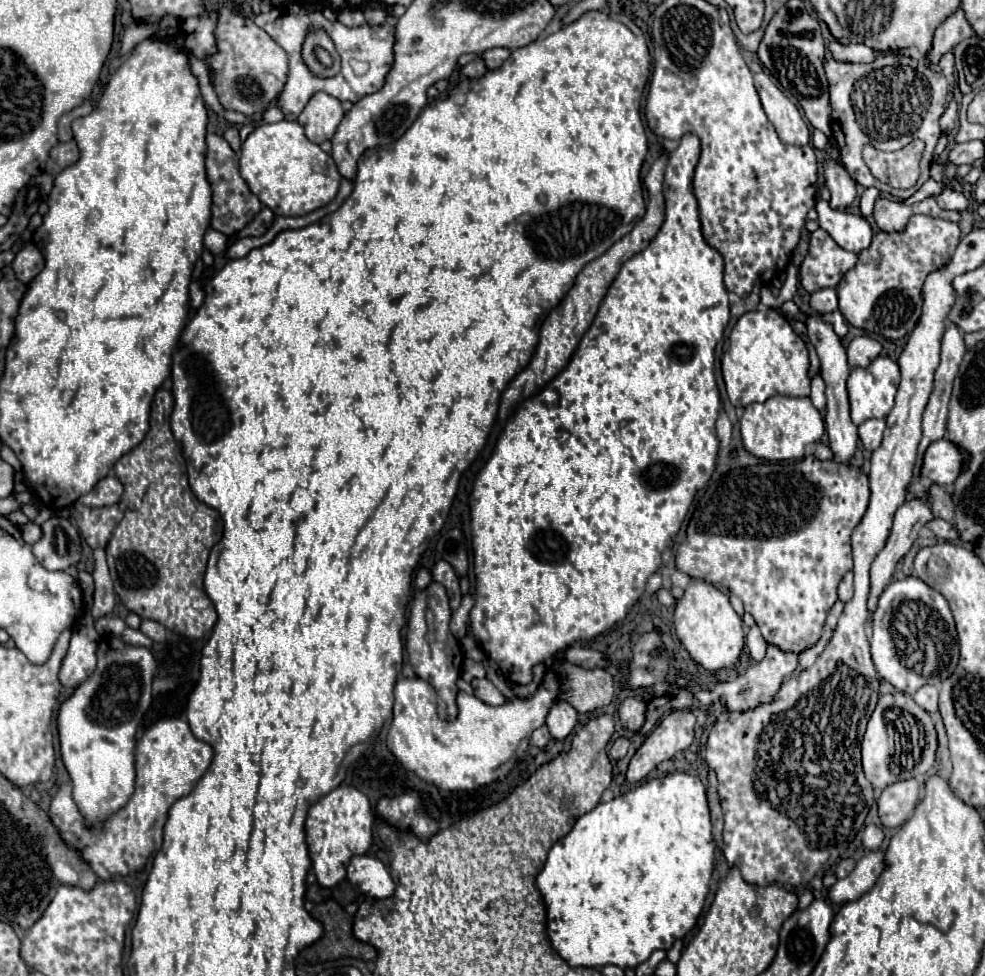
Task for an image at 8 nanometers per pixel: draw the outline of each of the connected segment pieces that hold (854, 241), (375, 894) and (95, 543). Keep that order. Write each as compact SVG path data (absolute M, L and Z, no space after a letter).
M827 201L817 203L819 227L825 229L833 241L845 251L859 253L869 247L873 239L873 229L865 217L853 215L849 211L835 211Z
M355 855L351 859L347 867L347 879L374 900L386 899L395 891L395 883L387 867L369 855Z
M81 503L71 505L71 519L75 519L81 537L87 541L89 547L105 547L115 525L121 521L123 513L119 511L117 505L111 507L101 507L101 509L91 509Z

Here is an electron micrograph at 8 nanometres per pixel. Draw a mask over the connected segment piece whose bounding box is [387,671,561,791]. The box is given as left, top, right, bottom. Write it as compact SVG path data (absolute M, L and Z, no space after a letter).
M547 671L543 677L543 683L539 685L537 693L529 699L511 699L505 705L499 707L491 707L483 701L479 701L475 695L467 695L463 691L459 691L456 697L458 706L458 716L455 721L443 721L437 715L435 709L435 691L433 687L429 687L429 683L425 683L423 679L415 677L415 679L407 679L407 677L399 677L397 685L395 685L395 705L393 705L393 721L389 727L389 735L387 735L387 747L389 751L397 757L399 763L403 763L403 767L407 771L413 771L419 779L433 783L439 789L445 791L473 791L479 789L483 785L491 785L493 781L503 779L505 775L499 773L501 765L505 765L517 751L517 745L527 739L533 729L545 725L547 713L553 707L553 703L559 697L559 675L555 671Z

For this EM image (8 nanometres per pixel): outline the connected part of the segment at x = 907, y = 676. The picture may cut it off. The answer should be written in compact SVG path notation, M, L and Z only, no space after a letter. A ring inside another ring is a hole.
M905 577L893 581L879 597L877 609L871 619L871 659L877 673L891 683L895 689L913 695L927 683L941 681L949 677L957 667L959 645L957 645L957 631L955 621L949 609L949 603L941 593L931 589L919 577ZM931 643L937 651L939 673L925 677L923 663L925 663L925 645Z

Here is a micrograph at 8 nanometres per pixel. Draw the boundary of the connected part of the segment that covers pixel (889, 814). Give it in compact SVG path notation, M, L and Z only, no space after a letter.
M915 779L891 783L883 789L877 805L879 805L879 819L883 827L893 829L905 823L909 815L913 815L913 807L919 799L919 783Z

